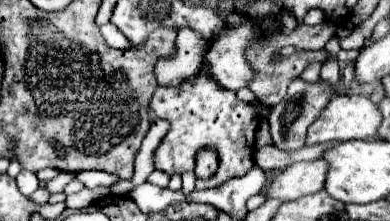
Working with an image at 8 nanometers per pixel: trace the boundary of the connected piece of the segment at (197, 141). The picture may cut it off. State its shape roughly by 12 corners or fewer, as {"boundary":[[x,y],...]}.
{"boundary":[[200,73],[156,89],[156,119],[170,123],[154,151],[168,175],[194,171],[212,147],[220,167],[196,189],[254,165],[258,113]]}

